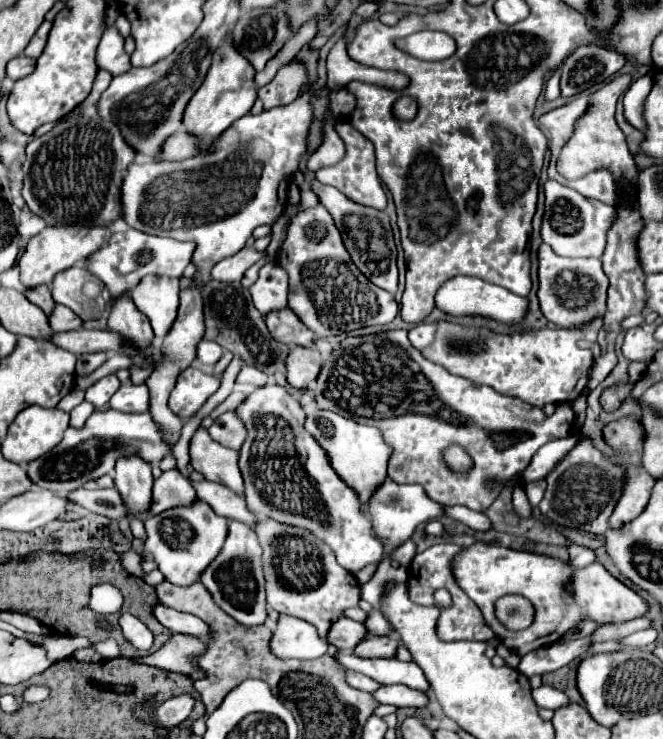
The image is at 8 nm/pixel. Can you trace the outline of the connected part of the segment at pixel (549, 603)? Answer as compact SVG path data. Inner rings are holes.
M475 542L455 554L451 570L461 590L479 606L485 622L491 626L495 636L501 638L501 642L517 656L525 656L541 648L543 644L557 642L581 618L591 618L597 624L609 624L633 620L647 612L645 600L635 590L613 578L599 562L593 562L591 566L575 572L575 598L565 594L565 582L573 576L569 564L541 554L517 552L495 544ZM503 594L525 594L533 602L535 620L527 630L511 632L497 622L493 614L493 604Z

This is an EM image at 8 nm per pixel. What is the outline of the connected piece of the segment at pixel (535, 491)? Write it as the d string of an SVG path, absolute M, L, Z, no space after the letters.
M535 480L535 482L529 482L531 484L531 506L535 508L539 502L541 502L541 498L543 498L543 492L545 492L545 480Z

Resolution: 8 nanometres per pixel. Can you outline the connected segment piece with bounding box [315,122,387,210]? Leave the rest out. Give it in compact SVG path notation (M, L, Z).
M339 122L337 124L337 134L341 136L341 140L345 142L345 156L341 162L337 162L335 166L327 166L327 168L321 168L315 178L323 184L329 184L329 186L335 186L339 188L347 198L351 198L353 202L357 204L363 204L363 206L371 206L371 208L379 208L379 210L385 210L387 206L387 196L385 196L385 190L381 186L381 180L375 172L375 156L373 156L373 144L361 134L357 132L355 128L351 128L351 124L347 122Z

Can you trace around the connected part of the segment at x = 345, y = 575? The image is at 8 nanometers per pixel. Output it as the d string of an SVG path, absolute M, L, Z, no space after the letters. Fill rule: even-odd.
M269 518L257 520L251 528L263 548L267 604L279 614L295 616L313 624L319 630L319 636L325 638L327 628L343 614L343 610L359 604L361 590L357 578L339 566L335 552L307 528L281 524Z

